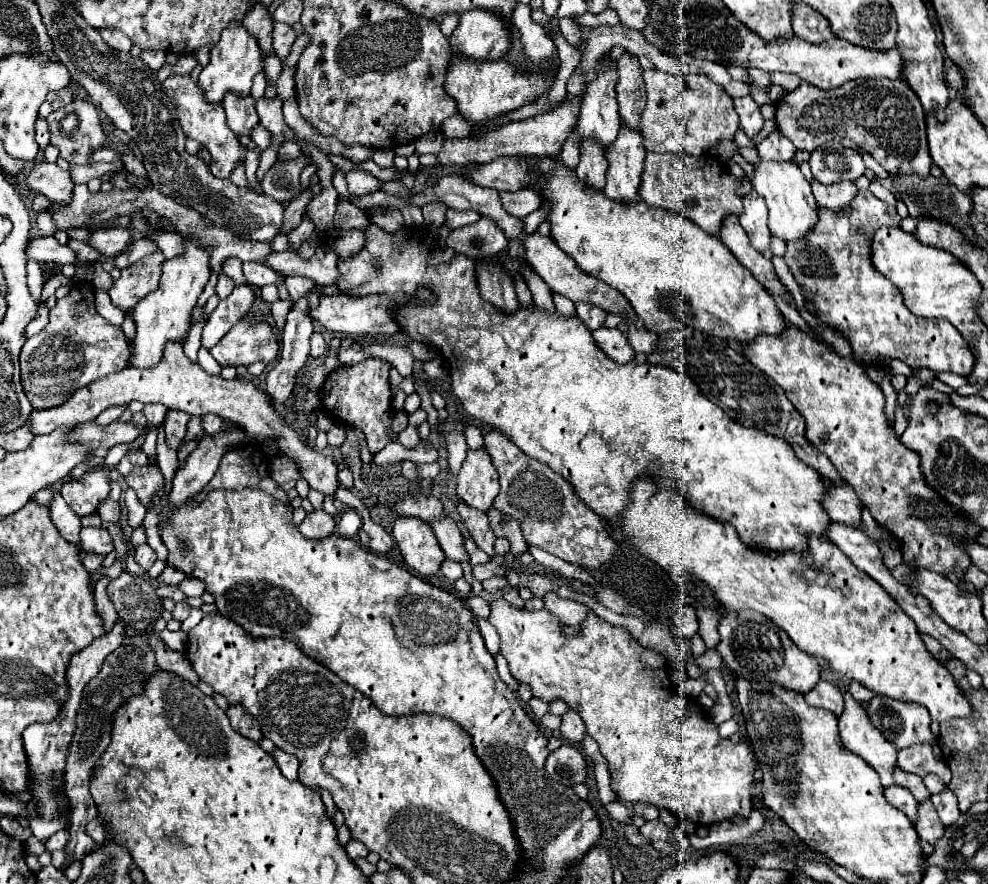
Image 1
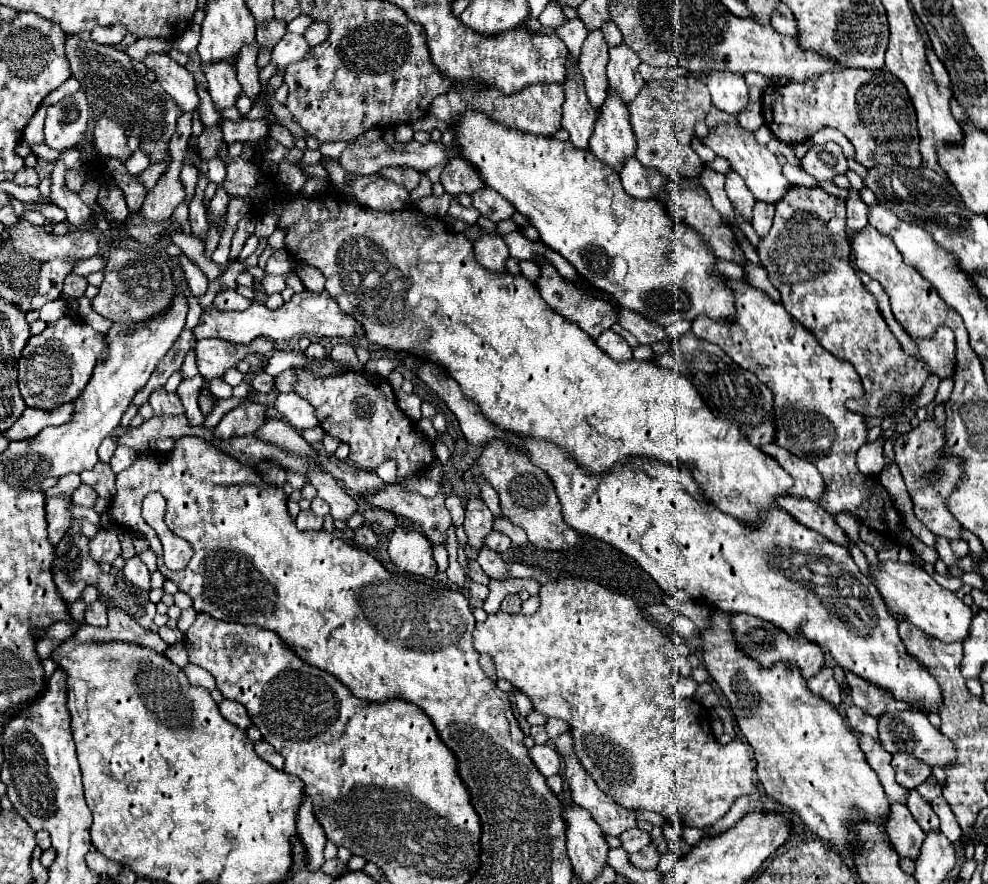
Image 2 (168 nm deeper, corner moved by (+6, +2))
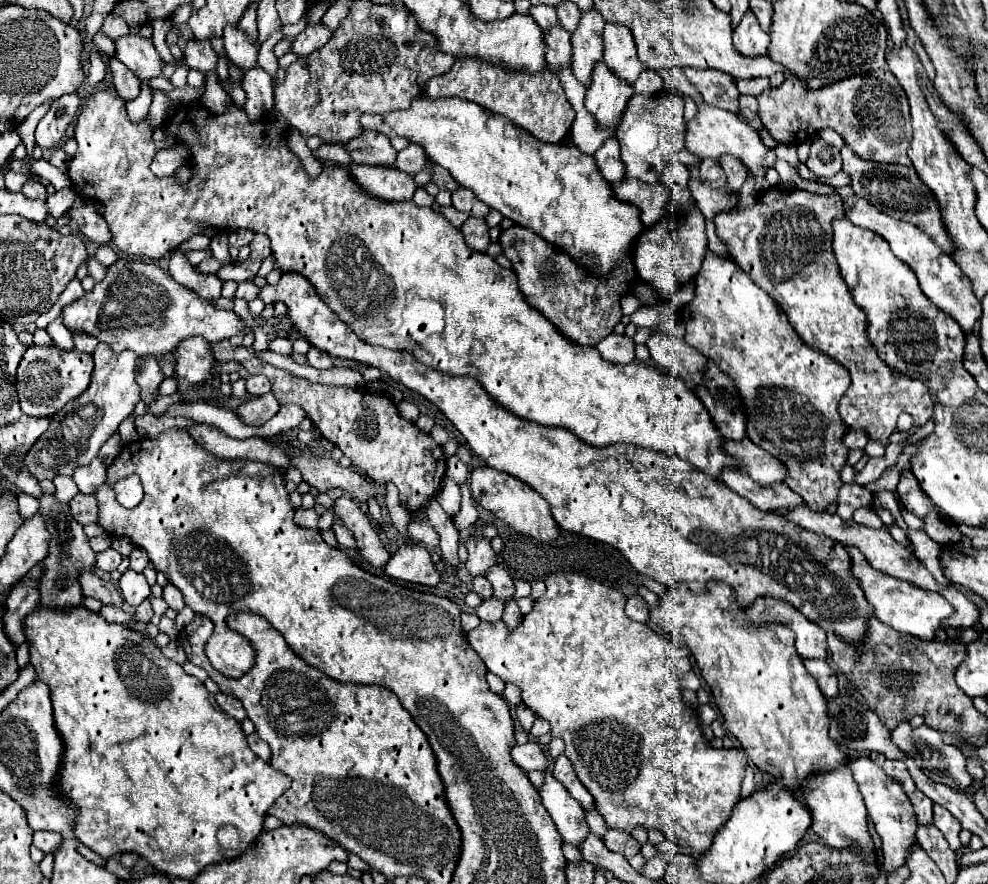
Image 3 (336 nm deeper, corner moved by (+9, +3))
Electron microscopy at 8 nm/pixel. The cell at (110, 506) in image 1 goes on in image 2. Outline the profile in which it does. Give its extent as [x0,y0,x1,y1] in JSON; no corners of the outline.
[72,485,98,507]

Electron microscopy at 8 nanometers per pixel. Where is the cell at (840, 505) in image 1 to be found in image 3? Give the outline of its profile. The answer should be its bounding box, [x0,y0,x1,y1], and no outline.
[725,438,787,486]

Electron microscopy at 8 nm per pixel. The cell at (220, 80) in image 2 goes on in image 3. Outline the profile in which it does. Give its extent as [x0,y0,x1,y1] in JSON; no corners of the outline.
[185,40,219,74]

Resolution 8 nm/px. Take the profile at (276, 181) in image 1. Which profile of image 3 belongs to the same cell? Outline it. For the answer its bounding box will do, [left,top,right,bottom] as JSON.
[345,130,397,168]

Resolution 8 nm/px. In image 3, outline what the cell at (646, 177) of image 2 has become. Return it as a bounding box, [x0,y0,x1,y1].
[593,136,625,184]

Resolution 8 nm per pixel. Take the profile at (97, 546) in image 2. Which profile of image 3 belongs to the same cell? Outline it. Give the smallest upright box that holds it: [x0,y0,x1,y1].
[97,548,121,572]

